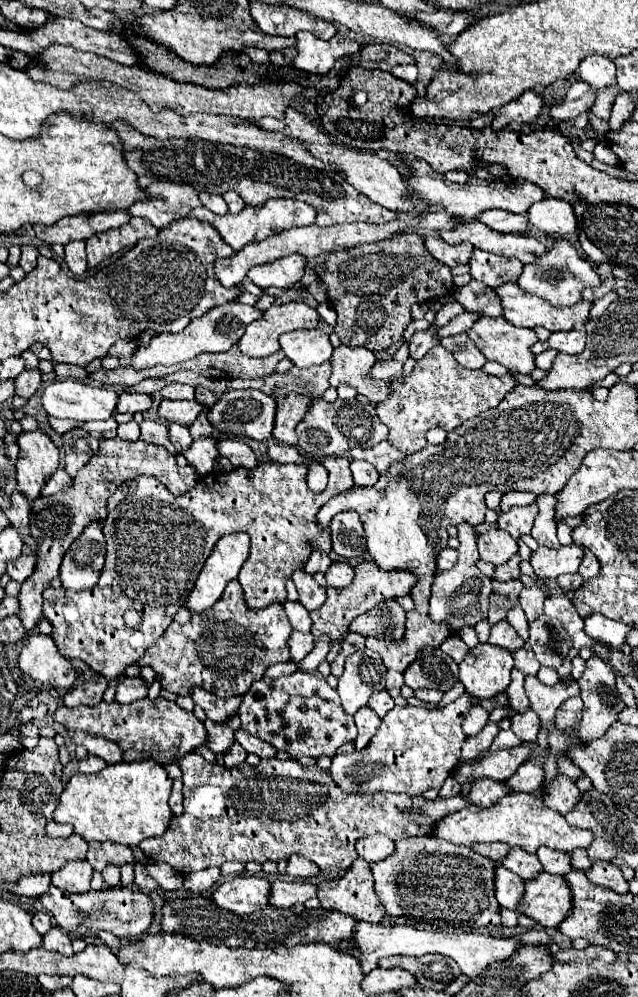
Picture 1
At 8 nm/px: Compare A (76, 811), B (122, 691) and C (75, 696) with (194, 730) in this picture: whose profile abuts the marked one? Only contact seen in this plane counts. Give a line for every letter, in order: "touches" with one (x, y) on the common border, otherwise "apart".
A: touches (156, 762)
B: touches (130, 701)
C: touches (83, 704)

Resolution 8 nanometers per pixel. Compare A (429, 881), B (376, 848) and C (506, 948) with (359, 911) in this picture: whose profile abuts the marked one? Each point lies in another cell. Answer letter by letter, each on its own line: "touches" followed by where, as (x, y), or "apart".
A: touches (376, 890)
B: touches (363, 859)
C: touches (371, 922)

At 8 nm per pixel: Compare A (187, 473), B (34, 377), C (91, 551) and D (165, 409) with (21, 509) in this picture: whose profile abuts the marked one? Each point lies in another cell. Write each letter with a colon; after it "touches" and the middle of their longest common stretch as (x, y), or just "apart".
A: touches (29, 528)
B: apart
C: apart
D: apart

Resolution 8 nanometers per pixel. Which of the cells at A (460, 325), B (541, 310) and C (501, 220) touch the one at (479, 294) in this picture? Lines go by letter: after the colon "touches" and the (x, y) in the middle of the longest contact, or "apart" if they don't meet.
A: touches (474, 311)
B: touches (500, 300)
C: apart

